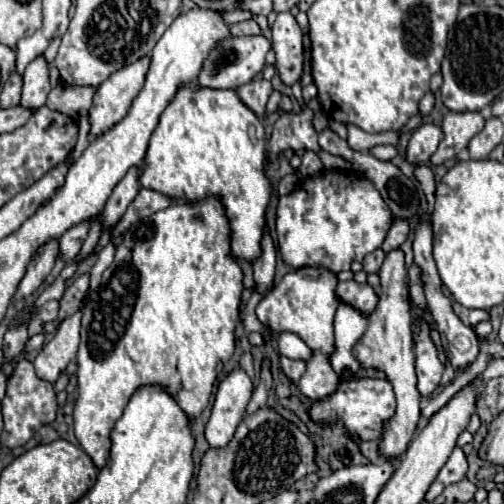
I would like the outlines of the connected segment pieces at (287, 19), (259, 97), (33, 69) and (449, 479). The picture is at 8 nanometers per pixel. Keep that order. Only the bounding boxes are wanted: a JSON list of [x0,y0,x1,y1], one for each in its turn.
[[273,13,303,87],[237,77,273,117],[21,57,51,113],[425,447,467,503]]

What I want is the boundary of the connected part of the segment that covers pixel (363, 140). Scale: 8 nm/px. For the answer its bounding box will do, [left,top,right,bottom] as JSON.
[347,125,399,151]

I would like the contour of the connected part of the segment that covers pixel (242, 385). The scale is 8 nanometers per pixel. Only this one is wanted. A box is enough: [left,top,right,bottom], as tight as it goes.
[205,369,251,447]

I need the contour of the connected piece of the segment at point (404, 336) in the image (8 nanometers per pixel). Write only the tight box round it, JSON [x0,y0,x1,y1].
[355,251,421,459]

